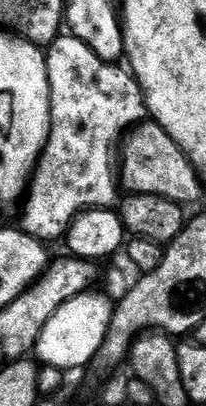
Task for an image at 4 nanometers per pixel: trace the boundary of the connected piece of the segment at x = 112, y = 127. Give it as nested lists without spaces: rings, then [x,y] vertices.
[[[58,35],[52,45],[48,46],[45,62],[51,78],[53,126],[27,190],[29,206],[25,209],[23,229],[38,241],[50,243],[60,237],[62,240],[74,219],[86,209],[107,209],[118,204],[119,177],[115,172],[115,161],[113,165],[113,148],[116,145],[118,148],[123,135],[146,120],[147,110],[141,85],[132,72],[120,64],[99,59],[99,55],[95,55],[95,51],[91,51],[91,47],[87,47],[87,43],[78,37]]]

